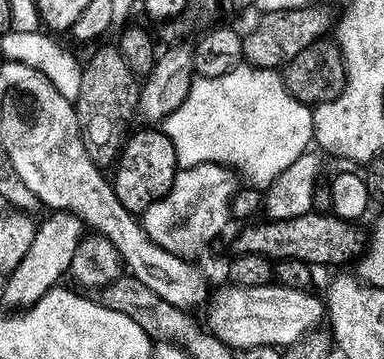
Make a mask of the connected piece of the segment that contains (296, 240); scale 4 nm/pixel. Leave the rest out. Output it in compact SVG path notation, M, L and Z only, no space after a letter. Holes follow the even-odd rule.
M311 213L295 219L270 219L266 223L251 222L243 226L234 239L235 256L259 255L271 261L295 259L309 263L315 269L334 267L337 263L355 260L364 249L364 235L355 224L346 223L333 213ZM251 226L251 227L250 227Z

